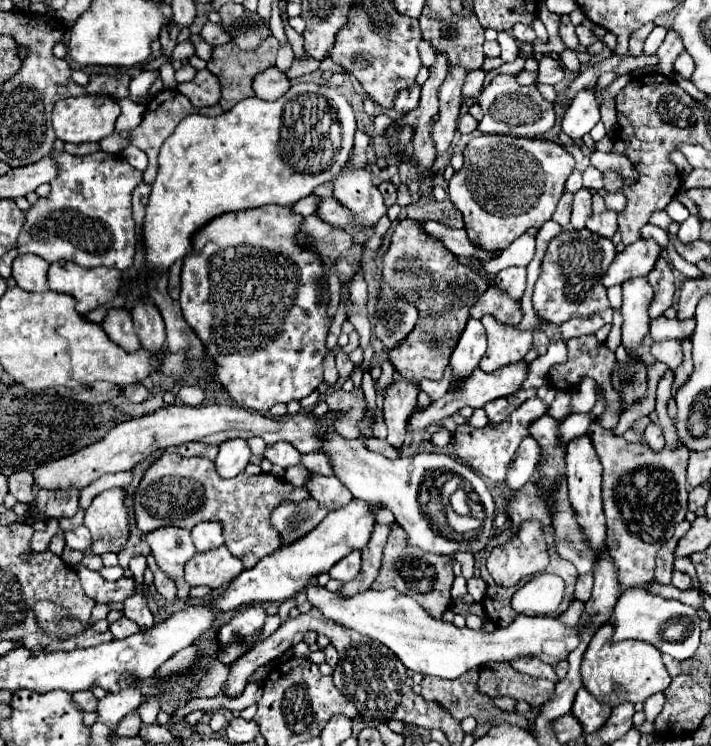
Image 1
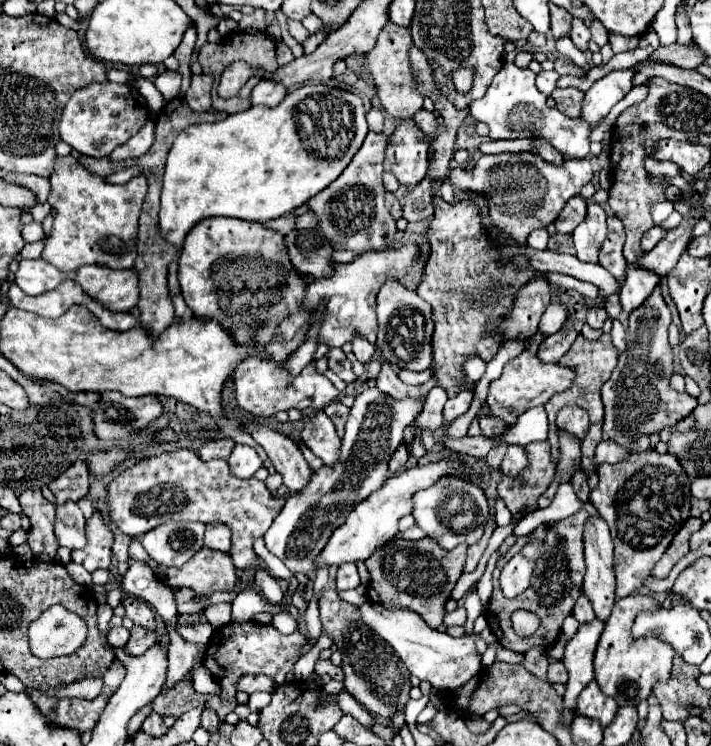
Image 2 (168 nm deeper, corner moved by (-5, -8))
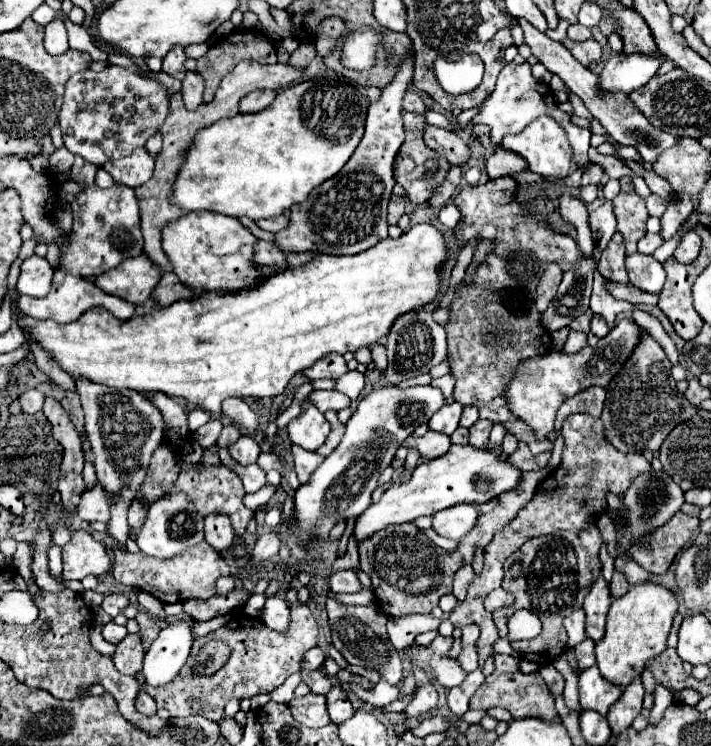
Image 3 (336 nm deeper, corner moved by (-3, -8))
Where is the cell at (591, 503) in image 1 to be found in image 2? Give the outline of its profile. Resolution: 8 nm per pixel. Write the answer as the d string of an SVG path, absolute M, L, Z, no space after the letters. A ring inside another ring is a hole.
M590 517L584 531L584 555L586 555L586 575L584 575L584 595L590 599L596 619L606 621L614 607L614 567L612 567L612 537L606 521L600 517Z

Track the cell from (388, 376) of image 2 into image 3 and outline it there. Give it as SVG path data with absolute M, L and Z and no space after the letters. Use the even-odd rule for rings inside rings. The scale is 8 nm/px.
M374 343L374 345L370 345L370 351L372 351L372 359L376 363L376 369L384 371L386 369L386 349L384 349L384 345Z

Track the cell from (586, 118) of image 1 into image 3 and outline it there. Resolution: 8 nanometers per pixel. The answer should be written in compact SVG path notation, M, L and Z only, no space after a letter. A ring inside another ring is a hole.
M618 53L612 55L602 71L600 71L600 91L610 95L610 93L626 93L630 95L638 87L646 85L656 69L660 67L656 57L646 57L646 55L626 55Z

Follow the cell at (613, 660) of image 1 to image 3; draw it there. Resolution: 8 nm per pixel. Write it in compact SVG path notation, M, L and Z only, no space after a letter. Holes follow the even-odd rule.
M652 581L636 585L620 599L614 599L606 617L606 633L602 641L596 643L600 675L618 687L628 687L632 679L640 677L646 663L666 649L666 639L672 629L676 609L678 601L674 593Z

